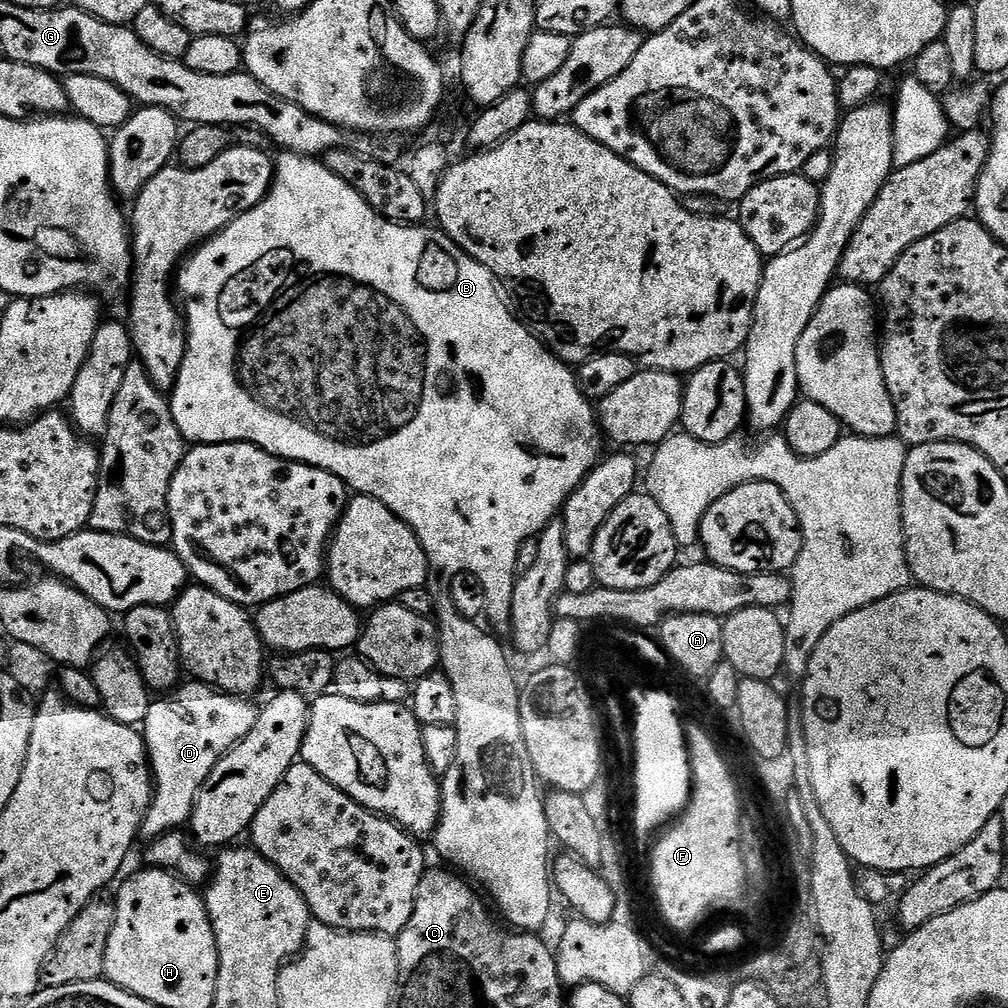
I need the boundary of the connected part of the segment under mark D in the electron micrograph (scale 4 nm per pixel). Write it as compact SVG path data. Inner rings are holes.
M181 683L175 690L153 699L150 714L146 714L142 725L144 745L148 748L148 763L152 765L154 781L152 805L149 806L144 824L140 827L140 836L148 842L173 830L183 829L191 821L196 799L200 797L202 786L206 778L210 778L214 766L218 766L223 756L235 744L242 742L242 738L246 738L250 730L254 730L258 708L251 704L251 699L229 696L228 693L213 688L211 684L188 683L192 684Z

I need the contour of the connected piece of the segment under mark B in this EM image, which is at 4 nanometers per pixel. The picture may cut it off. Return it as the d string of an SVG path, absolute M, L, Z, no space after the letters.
M289 150L280 153L280 160L278 156L275 161L276 175L272 191L266 199L257 208L241 212L240 217L227 224L223 232L204 241L179 269L178 292L186 317L188 345L176 387L170 393L174 422L185 441L193 445L253 444L284 460L301 460L304 464L326 470L342 478L342 482L353 493L382 502L382 506L389 508L402 522L411 526L412 533L426 554L425 588L431 596L433 617L439 634L439 667L450 678L450 686L454 686L454 694L458 697L458 718L454 725L458 734L458 758L442 778L442 811L434 833L436 848L453 864L449 864L453 869L459 870L465 877L475 881L485 893L488 891L492 895L491 903L500 907L499 915L513 929L536 934L552 912L554 887L548 856L548 823L544 796L540 792L542 784L530 762L530 750L526 750L526 738L522 734L520 688L518 680L516 684L512 677L512 668L508 665L503 646L480 628L477 621L459 614L454 605L453 584L463 572L474 574L474 578L482 582L482 590L486 590L486 620L500 632L507 633L511 629L514 586L518 579L518 550L522 550L527 540L536 540L544 527L557 519L570 494L600 463L606 437L600 426L598 412L593 401L580 389L577 373L559 360L531 327L518 318L515 311L512 313L508 309L507 302L500 297L501 285L495 274L461 250L443 230L436 226L428 228L395 224L379 216L357 190L355 183L348 181L347 184L338 173L331 172L323 164L323 159Z

